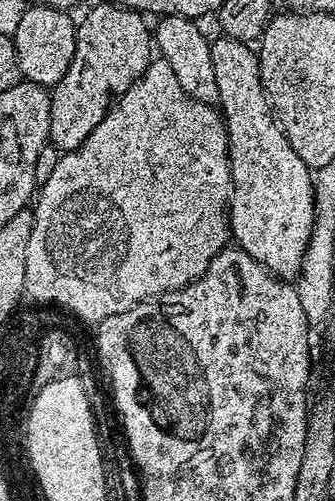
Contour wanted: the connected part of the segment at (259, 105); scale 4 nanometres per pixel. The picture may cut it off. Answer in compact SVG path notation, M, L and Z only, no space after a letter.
M217 36L217 39L214 37L210 41L209 47L211 48L211 64L215 68L215 84L219 88L219 96L221 97L219 110L224 117L225 131L229 137L229 167L231 168L231 180L233 181L233 193L229 195L229 232L232 241L240 249L247 251L256 262L265 265L276 278L296 279L303 264L304 253L307 252L309 237L312 236L314 216L313 174L309 166L303 164L303 160L299 160L299 152L295 152L295 148L291 148L287 136L281 131L272 106L269 105L269 95L266 94L265 86L261 82L261 64L258 51L248 42L240 42L234 38L224 36Z

